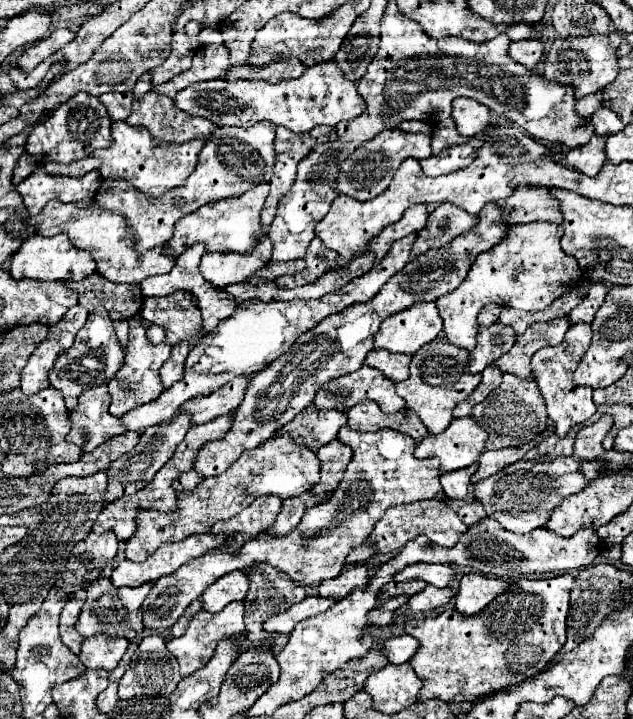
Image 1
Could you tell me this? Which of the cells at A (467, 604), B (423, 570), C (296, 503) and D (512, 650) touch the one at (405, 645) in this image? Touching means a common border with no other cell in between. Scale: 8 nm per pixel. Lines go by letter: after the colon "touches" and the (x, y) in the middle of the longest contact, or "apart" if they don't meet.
A: apart
B: apart
C: apart
D: touches (416, 648)

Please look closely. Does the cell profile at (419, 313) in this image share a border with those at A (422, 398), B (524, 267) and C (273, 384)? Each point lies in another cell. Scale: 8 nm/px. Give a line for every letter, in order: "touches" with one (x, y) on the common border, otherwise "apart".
A: touches (426, 343)
B: touches (440, 317)
C: touches (397, 313)

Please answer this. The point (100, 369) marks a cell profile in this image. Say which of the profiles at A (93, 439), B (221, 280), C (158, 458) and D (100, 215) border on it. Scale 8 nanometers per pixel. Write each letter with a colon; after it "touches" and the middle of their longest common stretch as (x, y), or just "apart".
A: touches (83, 391)
B: apart
C: apart
D: apart

